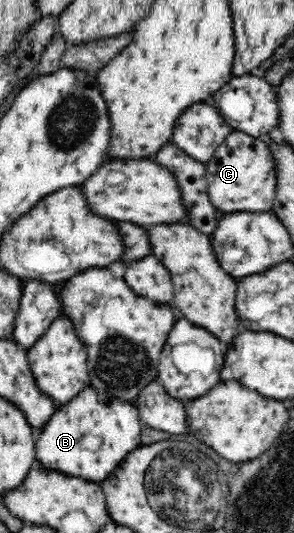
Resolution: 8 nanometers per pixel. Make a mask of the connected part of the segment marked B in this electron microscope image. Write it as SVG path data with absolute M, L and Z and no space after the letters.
M91 385L81 389L77 397L70 399L66 404L59 405L51 418L45 429L35 436L36 460L48 471L57 471L71 477L80 477L85 481L100 483L117 469L131 451L141 445L140 435L144 425L138 418L137 406L119 397L109 397L108 393L103 393Z

